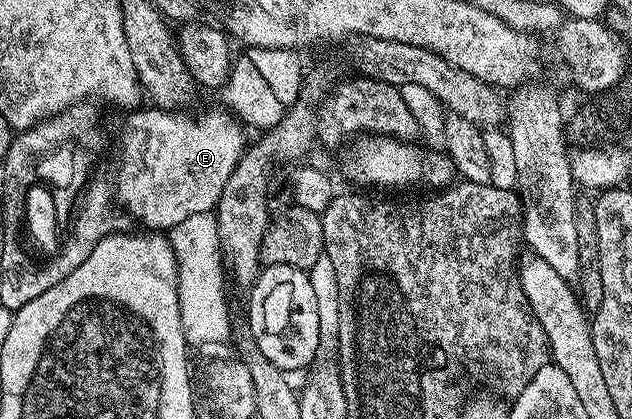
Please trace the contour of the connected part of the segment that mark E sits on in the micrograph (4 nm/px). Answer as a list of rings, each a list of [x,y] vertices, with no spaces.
[[[143,108],[128,112],[131,114],[127,117],[127,134],[123,137],[123,150],[119,153],[119,169],[127,173],[127,177],[114,179],[113,197],[127,208],[129,216],[148,225],[151,228],[148,230],[168,231],[194,212],[212,212],[218,206],[221,191],[245,150],[244,126],[230,112],[222,113],[219,109],[194,121],[191,117],[182,117],[184,114],[179,111]]]

